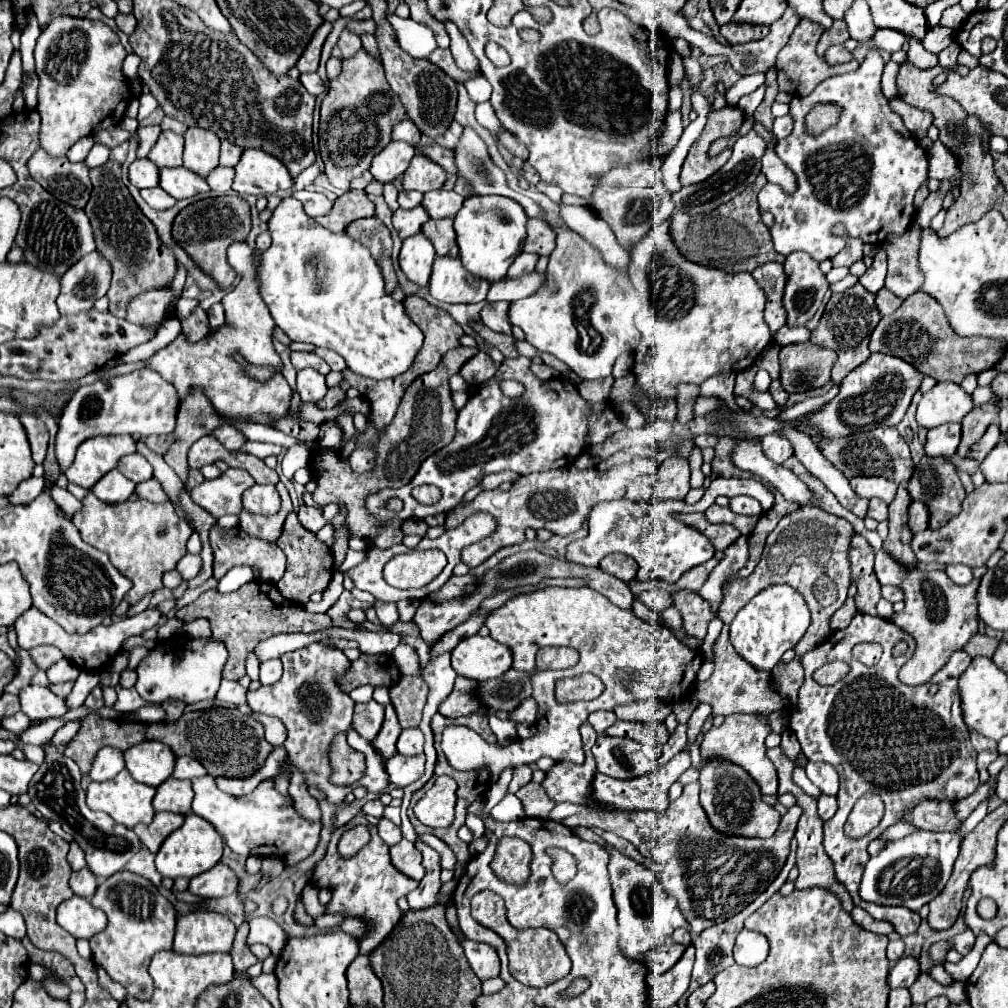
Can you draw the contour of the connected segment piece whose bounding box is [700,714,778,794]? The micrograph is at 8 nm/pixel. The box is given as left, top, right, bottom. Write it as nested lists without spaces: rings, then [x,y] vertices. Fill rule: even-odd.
[[[732,714],[726,716],[724,724],[718,728],[710,728],[710,732],[704,736],[700,750],[702,750],[702,762],[710,762],[710,760],[724,760],[724,762],[732,762],[740,768],[744,768],[760,786],[762,794],[776,794],[778,790],[778,778],[776,778],[776,768],[774,764],[768,760],[766,756],[766,746],[764,740],[770,734],[770,726],[766,724],[766,720],[758,718],[758,716],[750,716],[750,714]]]

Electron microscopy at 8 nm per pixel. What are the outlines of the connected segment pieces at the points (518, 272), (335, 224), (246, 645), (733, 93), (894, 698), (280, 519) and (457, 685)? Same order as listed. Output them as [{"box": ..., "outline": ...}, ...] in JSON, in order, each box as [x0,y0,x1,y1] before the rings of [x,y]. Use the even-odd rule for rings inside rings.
[{"box":[508,252,538,278],"outline":[[[520,252],[516,256],[516,260],[512,262],[510,270],[508,270],[508,278],[516,278],[516,276],[522,276],[526,272],[532,272],[536,268],[536,262],[538,262],[538,256],[536,254],[528,254],[528,252]]]},{"box":[314,188,374,232],"outline":[[[350,188],[346,194],[338,196],[328,214],[318,216],[314,220],[330,232],[342,232],[348,226],[348,222],[368,216],[374,216],[374,204],[368,200],[368,194],[364,190]]]},{"box":[176,582,332,680],"outline":[[[246,582],[230,594],[220,594],[216,588],[206,590],[196,602],[180,608],[176,616],[184,622],[196,618],[210,620],[212,638],[222,640],[230,654],[222,672],[226,680],[238,680],[246,674],[246,658],[260,640],[266,640],[280,632],[316,632],[332,624],[332,618],[328,614],[312,614],[302,604],[296,604],[294,608],[294,602],[286,600],[280,594],[278,586],[272,582]]]},{"box":[726,72,766,104],"outline":[[[756,72],[756,74],[750,74],[750,76],[742,76],[742,78],[726,92],[728,104],[736,104],[742,96],[752,94],[758,86],[762,86],[764,80],[766,80],[766,74],[764,74],[764,72]]]},{"box":[790,612,978,936],"outline":[[[858,612],[850,626],[844,630],[836,630],[830,638],[812,650],[812,654],[804,654],[802,666],[806,670],[806,680],[798,694],[798,704],[794,714],[790,716],[790,730],[800,740],[802,752],[810,762],[826,762],[844,772],[844,786],[838,792],[838,812],[824,822],[824,848],[834,862],[836,878],[850,890],[856,906],[864,908],[876,920],[888,920],[894,924],[896,932],[908,936],[918,930],[920,914],[906,910],[902,906],[882,906],[864,902],[858,894],[860,878],[866,862],[870,860],[868,844],[878,838],[892,824],[902,822],[904,814],[908,814],[922,800],[948,800],[958,802],[970,796],[978,788],[978,770],[976,770],[976,752],[970,744],[968,728],[956,726],[952,722],[952,706],[958,700],[958,674],[968,668],[970,656],[964,650],[954,650],[950,660],[932,676],[930,682],[940,684],[936,696],[928,696],[928,686],[908,686],[898,678],[900,668],[906,662],[904,658],[892,658],[890,648],[896,640],[908,642],[908,654],[916,652],[916,640],[912,634],[898,628],[892,620],[884,620],[878,616]],[[858,642],[878,642],[884,648],[880,662],[872,668],[854,662],[850,658],[850,650]],[[834,660],[844,660],[850,666],[850,672],[832,686],[820,686],[814,680],[814,672],[830,664]],[[862,794],[878,794],[886,804],[884,818],[880,826],[868,834],[864,840],[852,840],[844,836],[844,824],[848,812],[854,808],[856,800]]]},{"box":[240,482,294,544],"outline":[[[278,482],[276,489],[281,498],[281,508],[280,512],[274,514],[272,518],[250,516],[250,514],[246,514],[246,512],[240,512],[240,528],[242,528],[248,536],[254,536],[254,538],[260,538],[260,540],[266,540],[266,542],[272,542],[272,544],[280,538],[284,520],[286,520],[286,516],[294,510],[294,508],[292,508],[292,502],[290,502],[290,496],[288,496],[288,490],[284,484]]]},{"box":[438,676,480,718],"outline":[[[457,676],[451,694],[439,705],[438,712],[448,718],[468,716],[480,707],[476,700],[479,682]]]}]

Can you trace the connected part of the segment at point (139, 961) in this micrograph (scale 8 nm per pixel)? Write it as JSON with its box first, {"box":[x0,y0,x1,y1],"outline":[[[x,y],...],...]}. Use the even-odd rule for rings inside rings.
{"box":[90,870,176,1000],"outline":[[[128,870],[116,872],[116,876],[106,878],[96,894],[92,896],[92,906],[100,908],[108,916],[108,926],[90,938],[92,962],[108,972],[108,976],[128,990],[128,996],[138,1000],[148,1000],[154,992],[154,982],[148,974],[148,964],[152,956],[160,950],[172,948],[176,910],[174,906],[156,890],[156,886],[136,876]]]}

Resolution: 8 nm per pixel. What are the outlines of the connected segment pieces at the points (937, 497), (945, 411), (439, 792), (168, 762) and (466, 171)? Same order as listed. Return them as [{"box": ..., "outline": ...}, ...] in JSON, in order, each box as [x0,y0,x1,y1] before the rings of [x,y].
[{"box":[908,456,966,530],"outline":[[[924,456],[916,464],[916,474],[908,482],[908,492],[910,492],[912,500],[920,500],[928,506],[932,530],[944,526],[944,522],[948,522],[948,518],[954,518],[960,512],[962,500],[966,496],[956,468],[946,458],[928,458],[928,456]]]},{"box":[916,382,974,428],"outline":[[[938,382],[930,392],[926,392],[918,404],[916,420],[922,428],[936,428],[948,422],[962,422],[962,418],[972,410],[974,400],[960,384]]]},{"box":[414,778,454,828],"outline":[[[436,778],[434,786],[424,794],[424,798],[414,806],[414,814],[422,824],[444,828],[454,820],[454,790],[452,778]]]},{"box":[124,742,176,786],"outline":[[[140,742],[124,752],[126,770],[136,782],[148,786],[160,786],[174,770],[176,756],[160,742]]]},{"box":[454,128,542,218],"outline":[[[464,128],[464,134],[460,138],[460,144],[454,148],[456,150],[456,166],[458,166],[458,176],[466,178],[474,194],[500,194],[514,198],[516,202],[522,204],[526,214],[530,218],[542,218],[542,210],[526,196],[510,190],[506,186],[504,172],[492,164],[486,144],[478,138],[478,134],[472,128]]]}]

